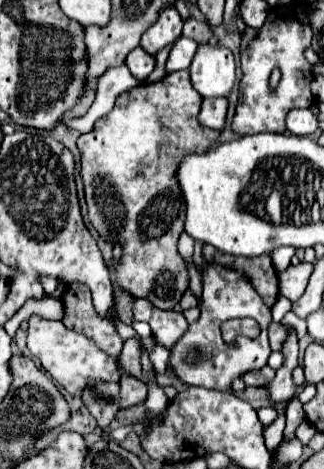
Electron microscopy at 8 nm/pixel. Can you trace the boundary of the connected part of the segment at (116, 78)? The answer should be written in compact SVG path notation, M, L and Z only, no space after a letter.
M117 65L117 67L111 67L107 69L101 77L99 77L99 83L97 83L97 97L93 101L93 105L89 107L85 117L77 119L62 119L63 124L67 127L76 129L81 133L89 133L93 129L93 123L103 117L105 113L111 111L113 103L115 103L115 95L123 93L123 91L129 91L133 87L141 85L139 81L135 81L135 77L129 73L127 65Z

